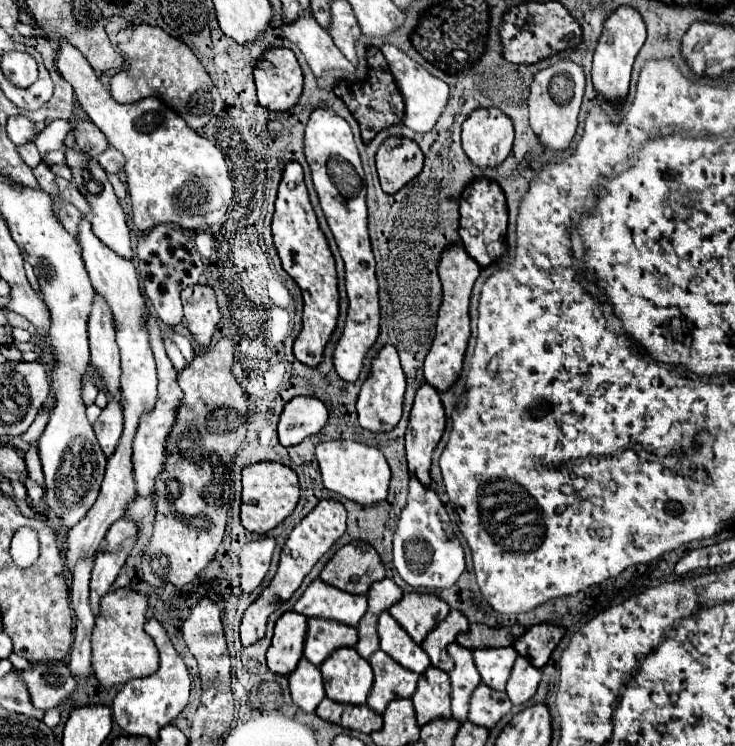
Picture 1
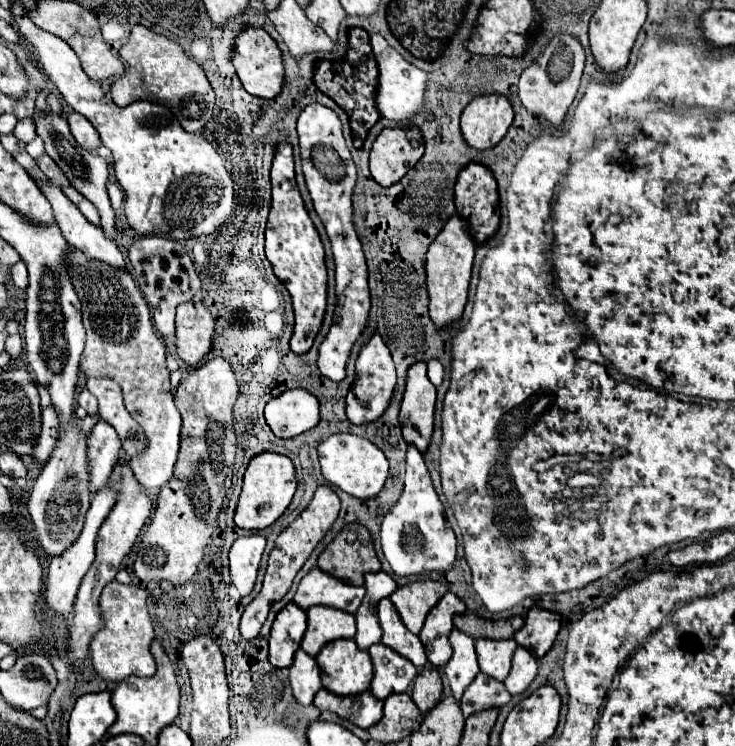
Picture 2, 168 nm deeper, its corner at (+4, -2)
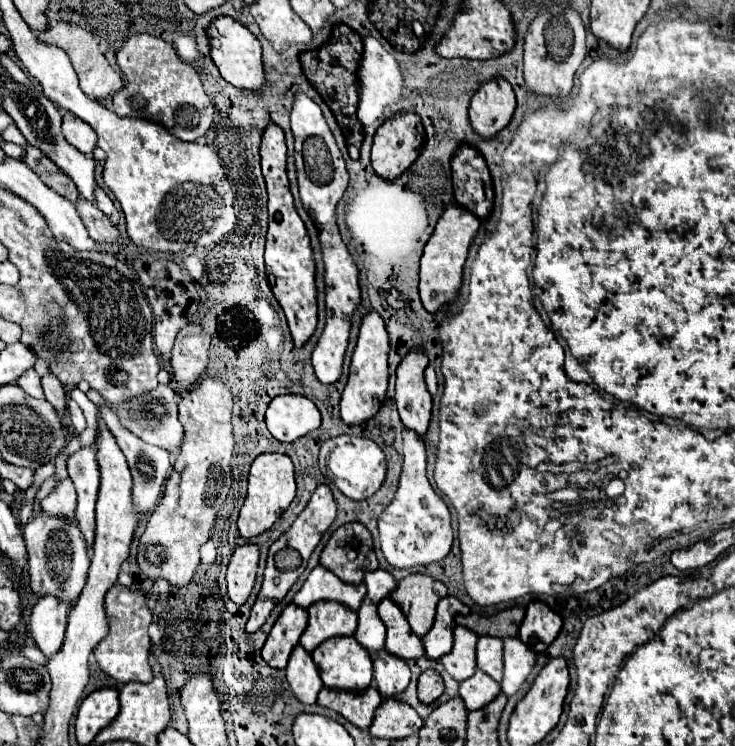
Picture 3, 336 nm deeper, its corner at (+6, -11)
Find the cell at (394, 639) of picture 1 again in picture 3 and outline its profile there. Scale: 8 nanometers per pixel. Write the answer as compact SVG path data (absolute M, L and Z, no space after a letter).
M390 598L382 600L378 606L378 616L386 626L386 652L402 660L418 660L424 656L422 640L408 628L406 616Z

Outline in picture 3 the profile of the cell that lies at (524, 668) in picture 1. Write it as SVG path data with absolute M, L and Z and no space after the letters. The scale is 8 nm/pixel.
M518 638L504 640L504 680L502 692L510 698L514 696L520 686L526 682L528 674L532 672L536 662L536 654L528 650Z

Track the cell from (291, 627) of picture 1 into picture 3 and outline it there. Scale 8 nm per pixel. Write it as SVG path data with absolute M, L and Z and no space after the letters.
M288 604L284 608L262 648L262 658L266 660L268 666L278 670L286 668L290 652L298 646L298 640L306 630L306 622L308 622L306 610L296 608L296 604Z

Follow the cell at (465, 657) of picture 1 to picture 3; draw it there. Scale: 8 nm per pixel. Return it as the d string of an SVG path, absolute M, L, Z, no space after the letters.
M458 626L454 630L452 652L448 656L442 656L440 660L454 680L462 682L476 672L476 642L478 636L474 632L468 632L468 628Z

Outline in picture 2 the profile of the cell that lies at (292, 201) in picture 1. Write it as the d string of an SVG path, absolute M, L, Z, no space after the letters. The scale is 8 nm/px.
M288 141L276 145L270 177L272 177L272 207L266 225L266 257L272 263L274 275L280 279L280 283L284 283L284 287L292 297L296 325L294 325L294 335L290 339L290 347L294 353L302 355L312 347L312 341L322 325L322 317L326 311L324 247L300 197L294 179L292 145Z

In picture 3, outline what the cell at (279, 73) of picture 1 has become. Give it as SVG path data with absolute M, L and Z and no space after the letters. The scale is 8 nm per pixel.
M220 16L210 24L208 36L210 36L210 56L226 82L230 82L240 90L252 90L252 92L262 90L268 84L262 64L262 46L248 28L244 28L240 22L228 16Z

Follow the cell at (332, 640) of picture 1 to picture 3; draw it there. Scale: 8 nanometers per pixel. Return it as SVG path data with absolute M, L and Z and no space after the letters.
M316 602L308 608L308 626L300 638L306 652L314 652L322 642L334 636L352 636L356 632L356 614L336 602Z

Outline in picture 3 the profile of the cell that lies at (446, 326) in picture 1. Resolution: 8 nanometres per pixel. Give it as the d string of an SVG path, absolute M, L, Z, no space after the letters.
M450 204L438 220L432 238L424 248L420 264L420 300L428 312L436 314L444 304L450 304L458 298L462 286L462 268L468 258L470 244L478 234L478 228L480 220L472 216L472 212L466 212L456 204Z

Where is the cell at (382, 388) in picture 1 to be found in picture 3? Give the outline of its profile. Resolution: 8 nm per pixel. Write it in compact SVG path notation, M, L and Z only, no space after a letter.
M372 310L362 320L358 344L352 354L348 384L346 384L346 388L342 392L342 400L340 400L340 416L342 416L344 424L348 424L348 426L364 424L368 418L372 418L380 410L380 406L386 398L386 388L388 388L388 360L386 360L388 350L390 350L390 344L388 344L386 326L384 326L382 318Z

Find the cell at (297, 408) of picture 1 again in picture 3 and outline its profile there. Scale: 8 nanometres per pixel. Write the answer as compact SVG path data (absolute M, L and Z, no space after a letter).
M276 396L266 410L266 426L278 442L294 442L320 426L320 412L306 396Z

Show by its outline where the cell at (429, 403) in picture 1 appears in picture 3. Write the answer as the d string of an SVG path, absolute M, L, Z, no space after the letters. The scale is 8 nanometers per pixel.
M420 350L410 352L398 366L394 396L404 428L416 432L420 438L428 430L432 410L432 396L424 382L426 366L428 358Z

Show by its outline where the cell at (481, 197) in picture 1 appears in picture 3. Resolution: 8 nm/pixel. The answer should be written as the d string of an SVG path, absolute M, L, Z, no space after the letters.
M464 144L460 152L452 158L452 180L454 180L454 200L468 212L486 220L492 212L494 190L492 176L484 158Z

